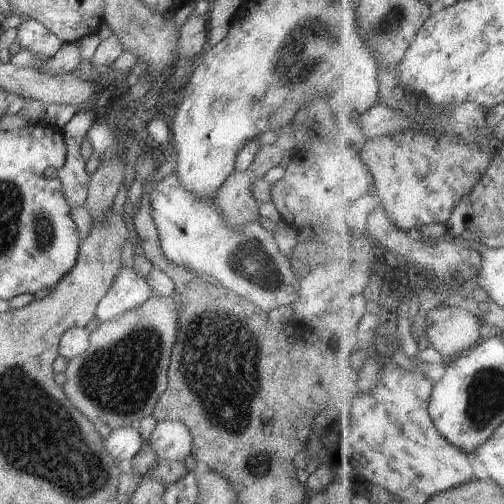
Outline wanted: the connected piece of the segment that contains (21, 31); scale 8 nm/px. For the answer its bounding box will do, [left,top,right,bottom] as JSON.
[16,19,64,58]

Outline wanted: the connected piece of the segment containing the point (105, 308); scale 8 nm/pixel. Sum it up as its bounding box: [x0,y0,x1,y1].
[95,266,154,322]

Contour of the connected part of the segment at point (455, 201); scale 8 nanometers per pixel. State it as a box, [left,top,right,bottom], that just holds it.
[361,134,499,231]

